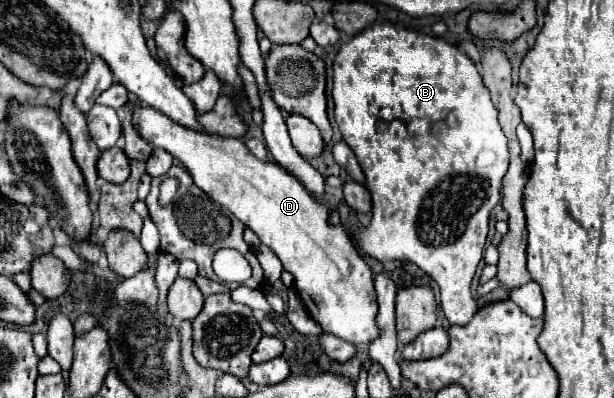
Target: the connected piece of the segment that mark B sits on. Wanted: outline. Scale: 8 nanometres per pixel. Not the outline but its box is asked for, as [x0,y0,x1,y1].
[333,22,509,326]

